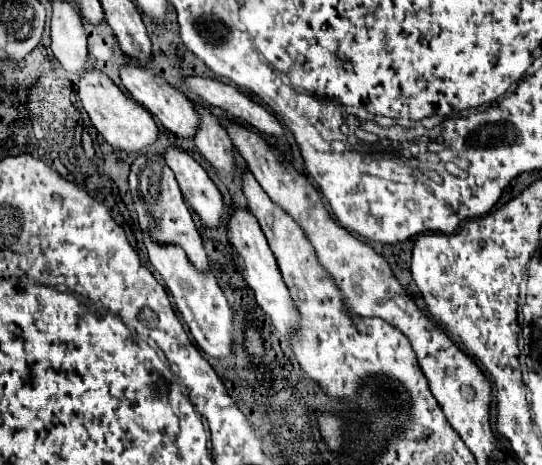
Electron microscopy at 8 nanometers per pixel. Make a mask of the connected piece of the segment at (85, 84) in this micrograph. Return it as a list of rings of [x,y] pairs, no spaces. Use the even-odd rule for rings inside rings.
[[[86,70],[78,80],[78,96],[96,130],[108,144],[126,152],[142,152],[158,140],[158,126],[144,106],[126,96],[104,72]]]

